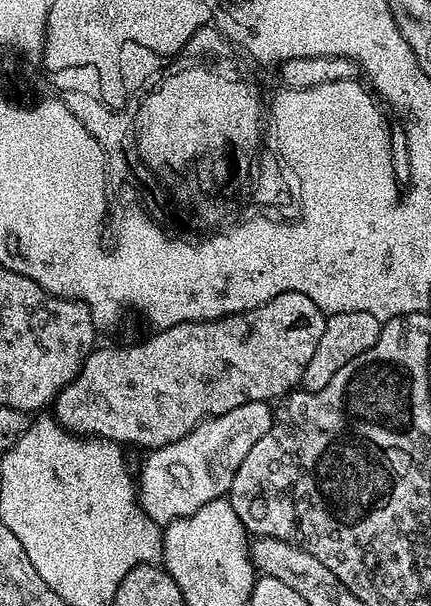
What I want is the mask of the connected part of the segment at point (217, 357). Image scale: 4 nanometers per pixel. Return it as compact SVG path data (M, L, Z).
M284 293L283 295L275 295L275 299L271 299L259 307L248 309L242 313L232 313L230 317L221 317L218 321L184 321L166 329L157 329L154 332L154 337L149 337L146 341L139 342L138 345L129 345L126 349L94 348L89 358L83 363L79 375L75 375L73 382L58 394L55 400L57 422L71 433L92 435L125 445L127 443L142 445L145 451L152 451L164 445L170 445L186 437L192 429L201 424L207 417L218 417L227 411L235 411L235 407L239 407L248 401L264 401L269 403L272 402L272 397L281 399L290 391L296 390L301 384L303 367L307 367L307 363L311 363L311 355L315 355L315 347L319 343L319 335L323 335L326 316L315 302L307 299L307 295L302 293Z

